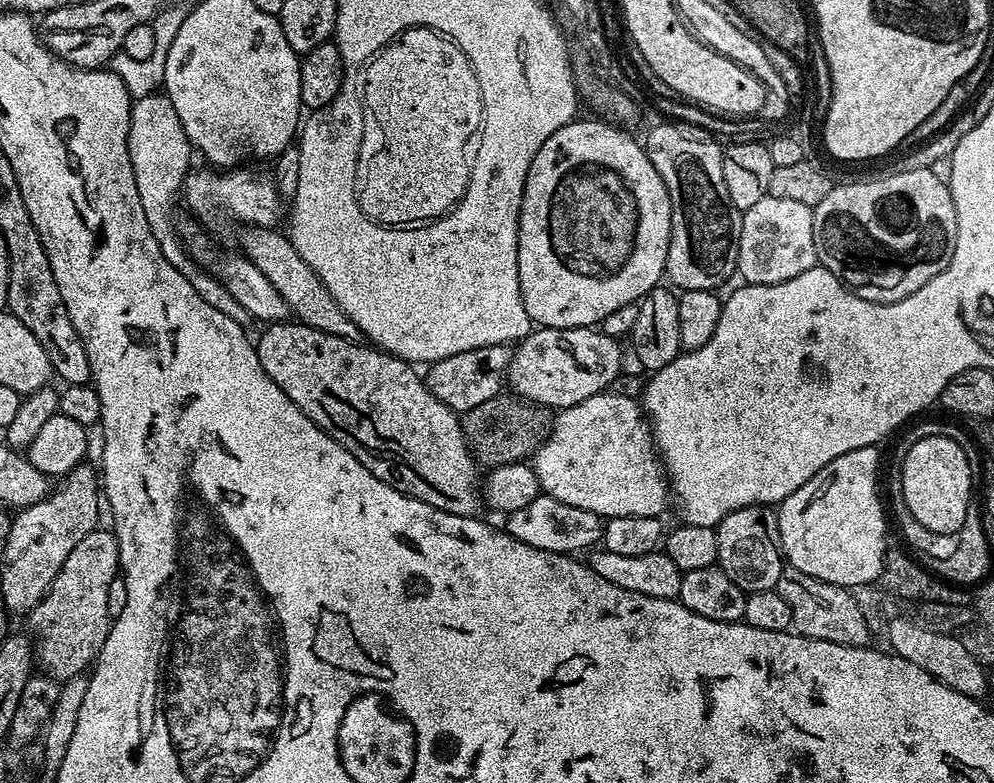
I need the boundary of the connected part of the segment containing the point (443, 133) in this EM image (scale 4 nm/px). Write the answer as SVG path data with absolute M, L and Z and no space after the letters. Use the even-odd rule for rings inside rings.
M408 28L388 43L386 52L373 56L362 73L369 103L380 114L388 134L385 154L372 164L364 207L370 218L411 220L432 215L455 196L464 195L470 145L484 119L484 103L466 54L441 32Z

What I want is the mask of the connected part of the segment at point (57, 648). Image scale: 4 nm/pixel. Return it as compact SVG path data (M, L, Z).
M107 531L86 534L86 538L70 550L70 558L66 558L62 570L58 570L58 578L54 578L50 590L26 616L32 627L34 656L39 667L41 664L47 675L61 682L75 680L89 671L112 627L107 598L110 584L120 572L120 550L115 531Z

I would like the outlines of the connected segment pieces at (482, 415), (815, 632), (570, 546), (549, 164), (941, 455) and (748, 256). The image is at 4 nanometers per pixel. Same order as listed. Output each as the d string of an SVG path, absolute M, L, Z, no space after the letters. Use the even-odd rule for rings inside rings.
M501 394L474 406L474 410L463 413L464 437L468 449L481 465L499 466L518 464L536 455L544 439L552 429L553 413L540 404L521 400L515 394ZM508 395L508 396L507 396Z
M788 566L778 578L775 590L782 594L782 598L786 598L786 606L790 606L792 615L792 628L799 635L809 636L812 640L825 640L859 648L869 643L870 629L863 617L863 608L860 607L859 599L849 589L822 582L818 578L810 578L810 574L802 574L802 570Z
M543 494L536 496L530 506L522 506L522 510L507 513L506 520L506 531L518 538L518 542L534 546L534 550L580 554L576 552L582 551L583 548L591 549L599 545L604 538L604 520L598 514L590 510L578 510L578 506L566 506L566 502L558 502L558 498Z
M577 118L550 134L542 150L534 154L526 174L518 222L518 278L526 314L533 325L541 328L599 325L606 314L640 301L666 276L664 267L672 233L666 182L654 170L654 162L650 162L639 139L622 132L615 123L600 120Z
M948 437L924 438L910 447L910 452L906 454L904 460L899 461L898 468L900 468L898 473L900 493L904 495L910 514L914 514L914 518L918 518L918 522L922 522L926 530L934 530L934 534L954 534L962 530L966 522L967 507L974 501L974 494L972 494L974 477L962 447Z
M766 195L743 209L736 271L744 284L777 284L817 267L814 218L810 206Z

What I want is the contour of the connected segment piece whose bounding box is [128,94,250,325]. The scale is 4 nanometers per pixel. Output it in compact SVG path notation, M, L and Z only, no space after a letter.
M166 94L141 96L132 105L130 118L130 134L128 135L128 149L130 150L130 166L134 166L134 182L138 186L138 198L142 202L142 210L146 210L146 222L150 222L150 230L154 238L158 238L158 246L162 246L162 254L166 254L166 262L183 266L184 277L198 290L198 294L214 310L222 310L234 322L242 325L249 323L247 310L238 306L234 298L226 290L226 286L216 279L209 271L189 262L187 248L184 247L177 225L172 224L172 199L177 199L178 193L184 187L184 177L190 171L194 149L188 140L186 130L182 130L182 122L178 118L178 110L174 110L174 102Z

